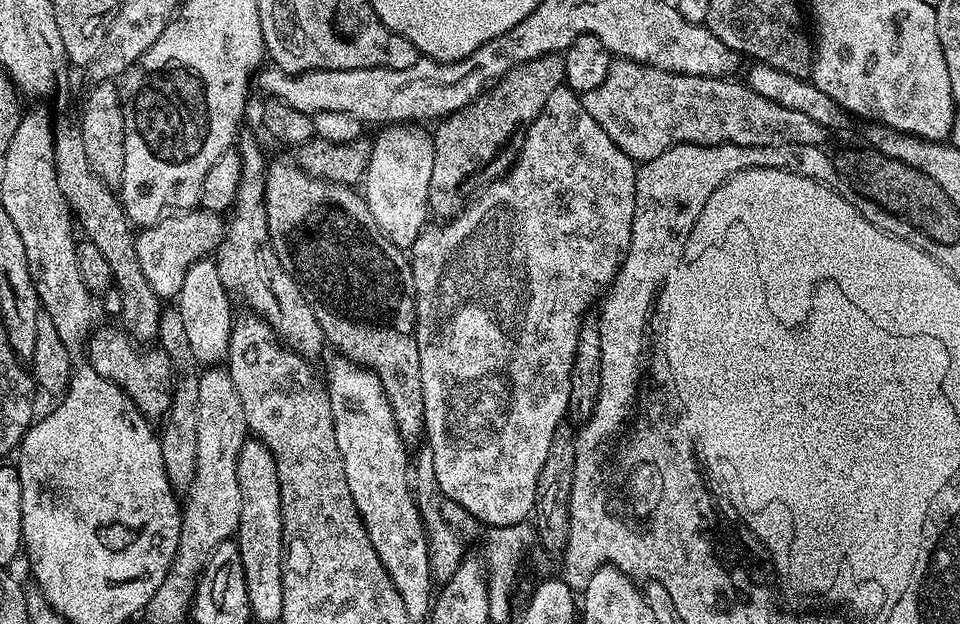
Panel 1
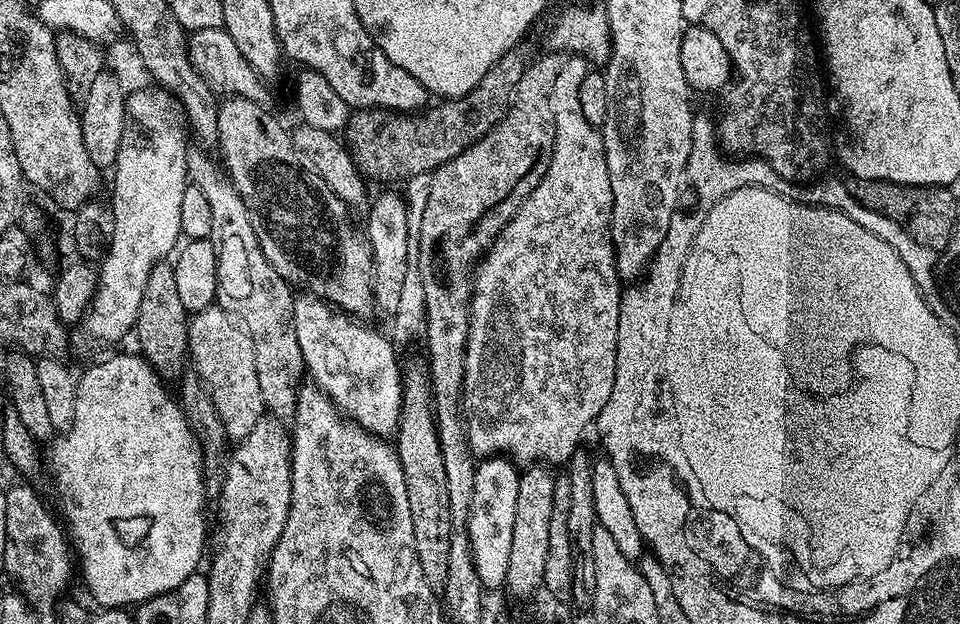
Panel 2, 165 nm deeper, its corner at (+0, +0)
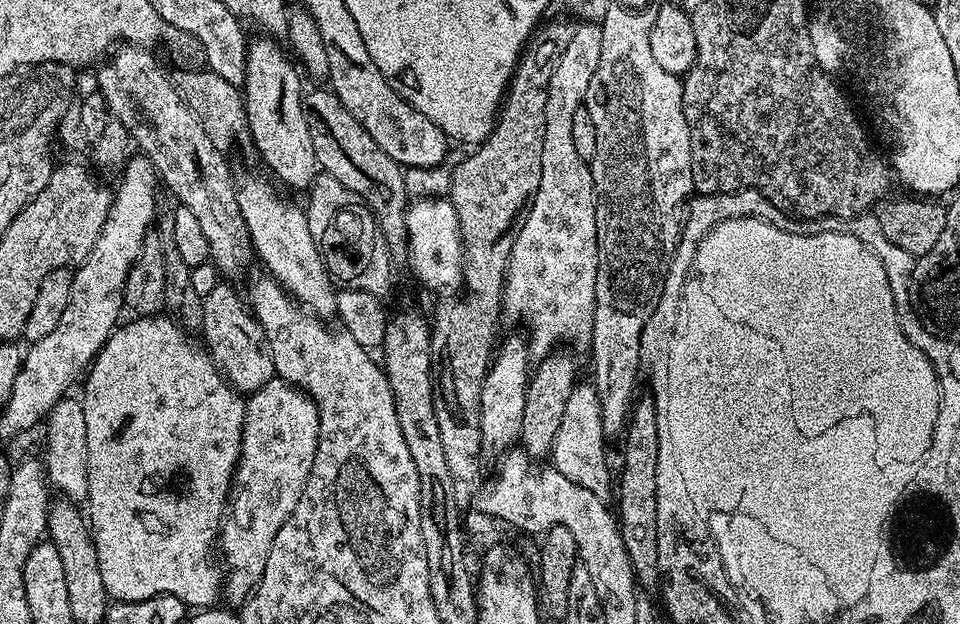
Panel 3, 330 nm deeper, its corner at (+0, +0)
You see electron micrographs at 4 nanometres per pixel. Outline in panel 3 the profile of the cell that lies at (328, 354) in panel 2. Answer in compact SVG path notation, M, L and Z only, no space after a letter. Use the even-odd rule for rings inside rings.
M260 176L239 177L236 197L246 230L252 239L252 250L257 261L265 264L267 275L278 281L292 299L321 318L335 317L337 289L322 262L322 254L310 234L308 217L303 207L295 208L283 200L275 188Z

